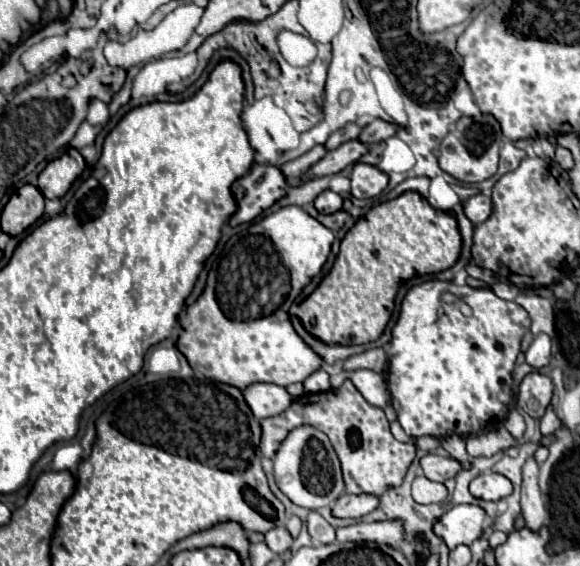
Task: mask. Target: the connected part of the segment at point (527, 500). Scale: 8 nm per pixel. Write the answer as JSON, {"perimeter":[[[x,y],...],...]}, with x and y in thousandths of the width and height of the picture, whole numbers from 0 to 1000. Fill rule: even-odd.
{"perimeter":[[[914,807],[900,825],[900,910],[914,938],[931,938],[941,913],[941,896],[931,882],[928,839],[931,822],[921,807]]]}

